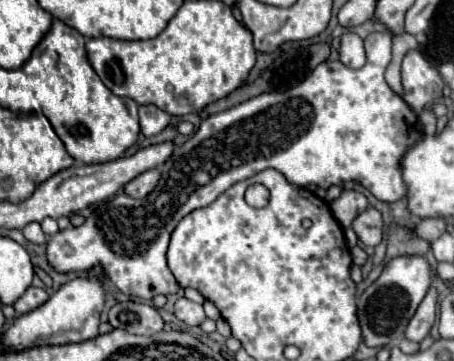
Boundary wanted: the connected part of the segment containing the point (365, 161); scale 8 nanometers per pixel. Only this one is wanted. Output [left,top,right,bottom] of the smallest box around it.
[46,29,424,299]

